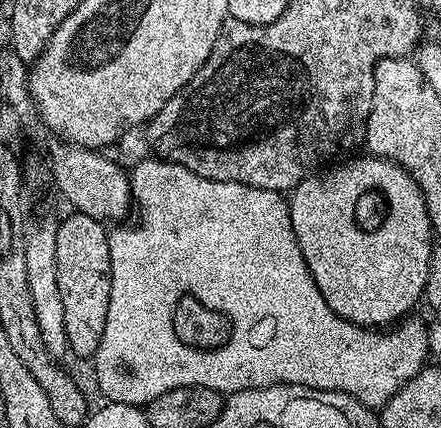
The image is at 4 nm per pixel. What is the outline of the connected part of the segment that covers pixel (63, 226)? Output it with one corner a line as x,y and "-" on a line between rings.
76,211
70,214
70,217
60,218
55,235
55,267
59,275
59,295
63,295
63,323
67,327
69,353
92,358
103,339
103,327
107,323
107,307
111,299
109,233
104,229
106,226
91,215

